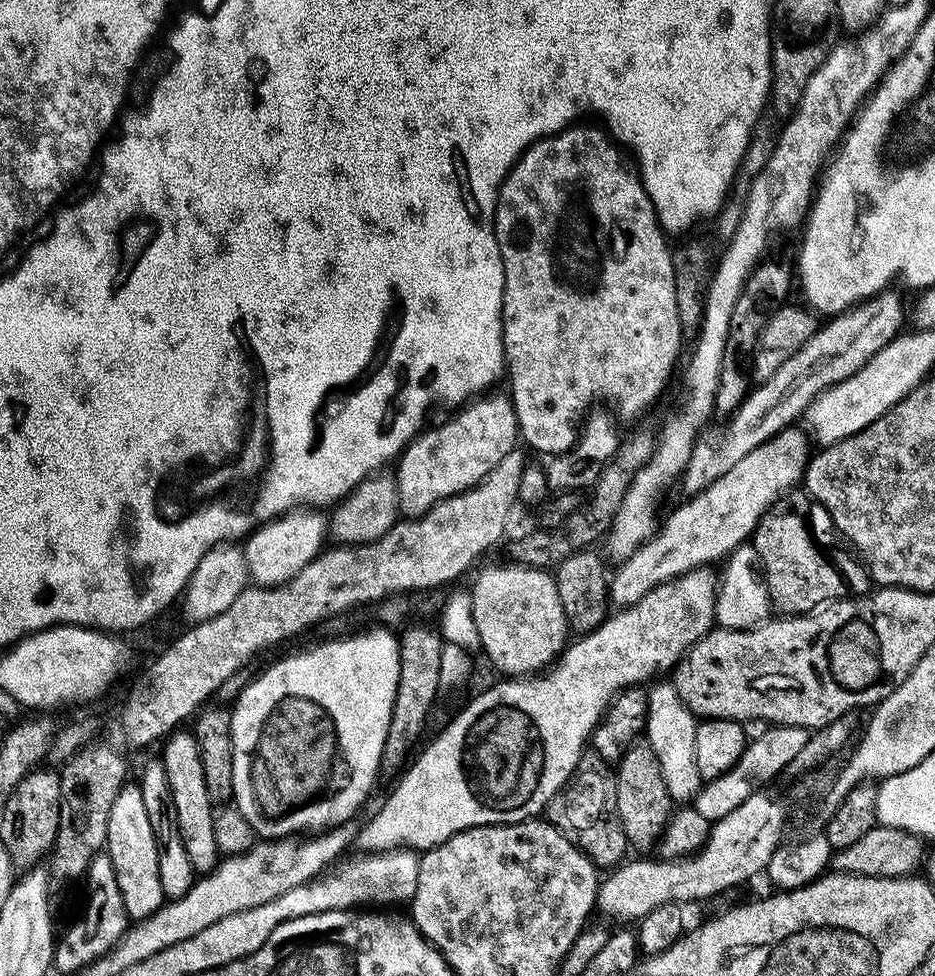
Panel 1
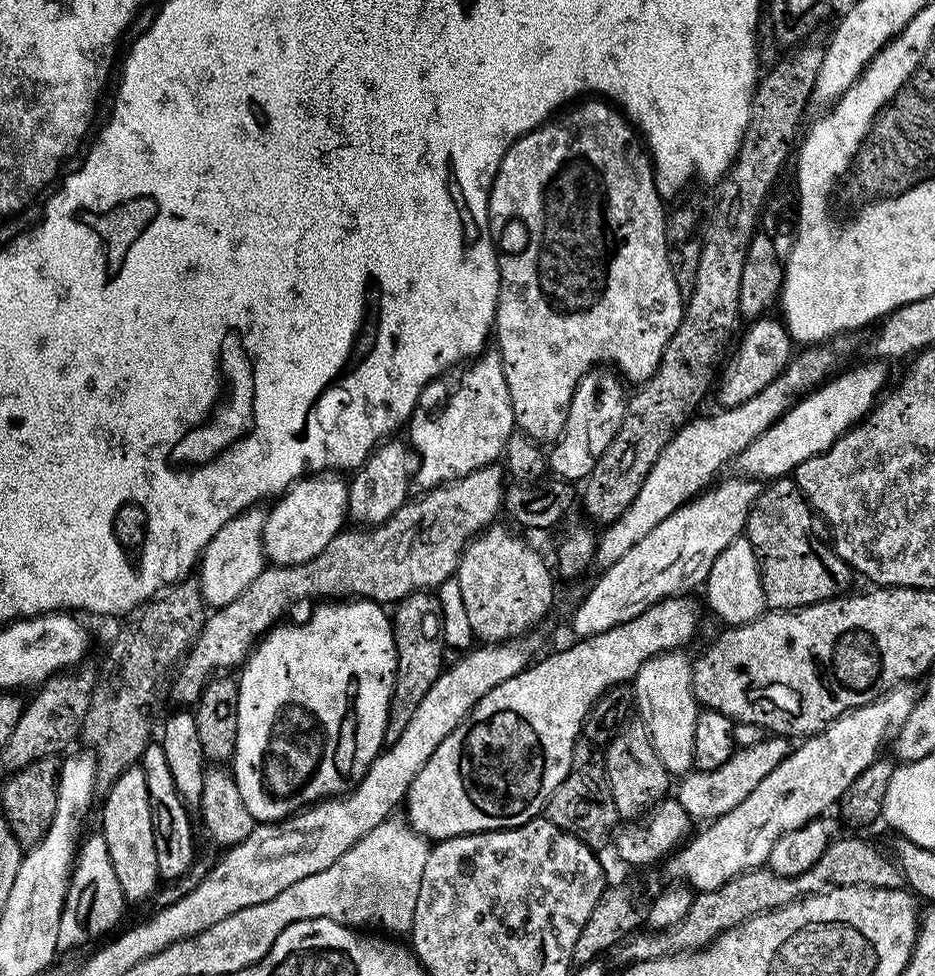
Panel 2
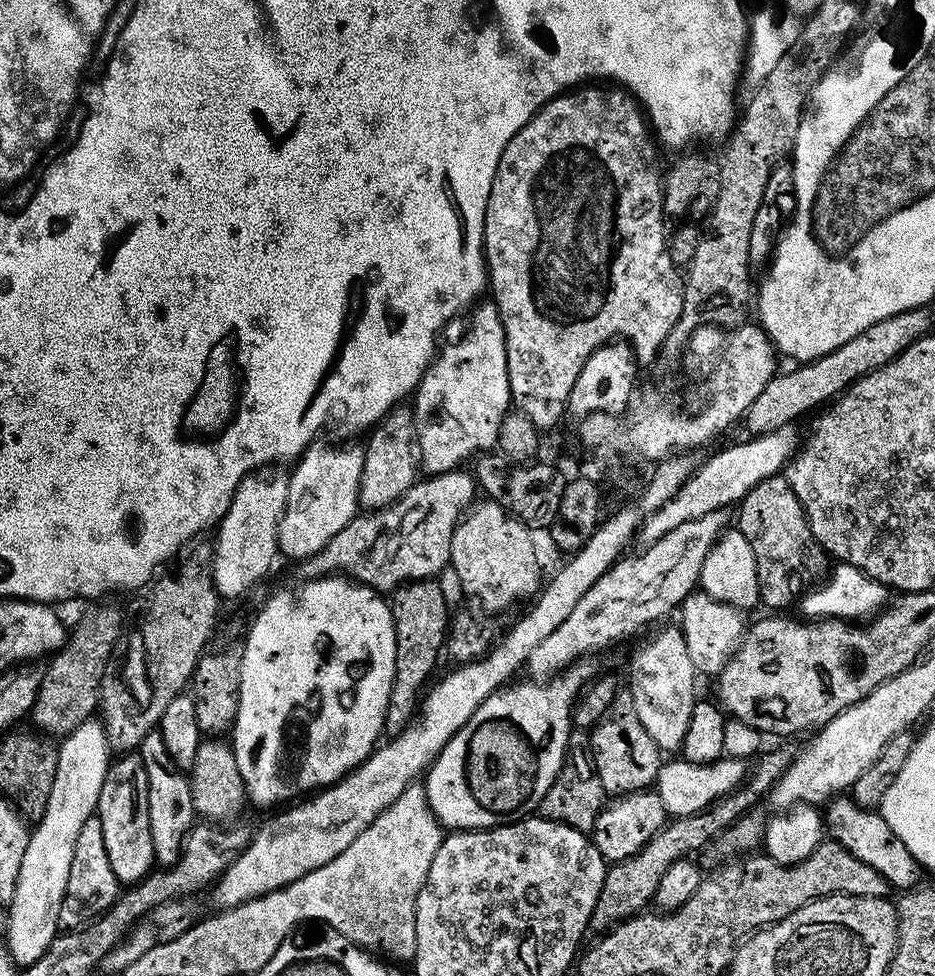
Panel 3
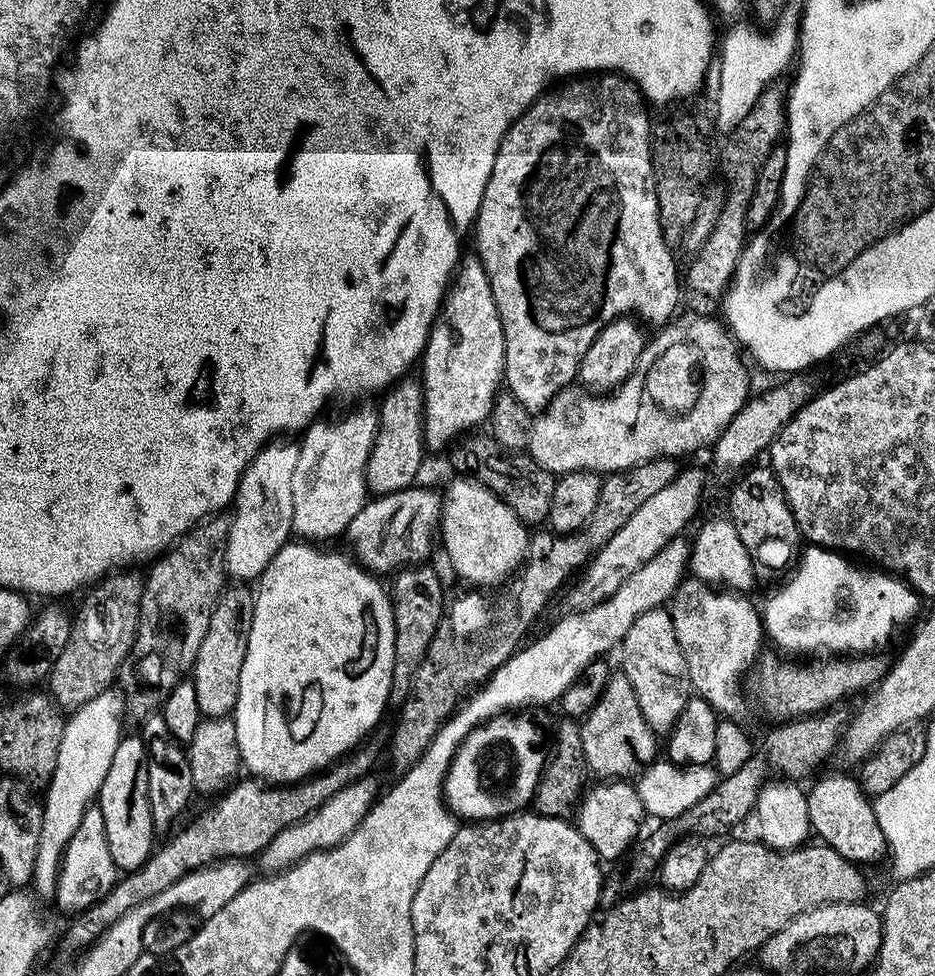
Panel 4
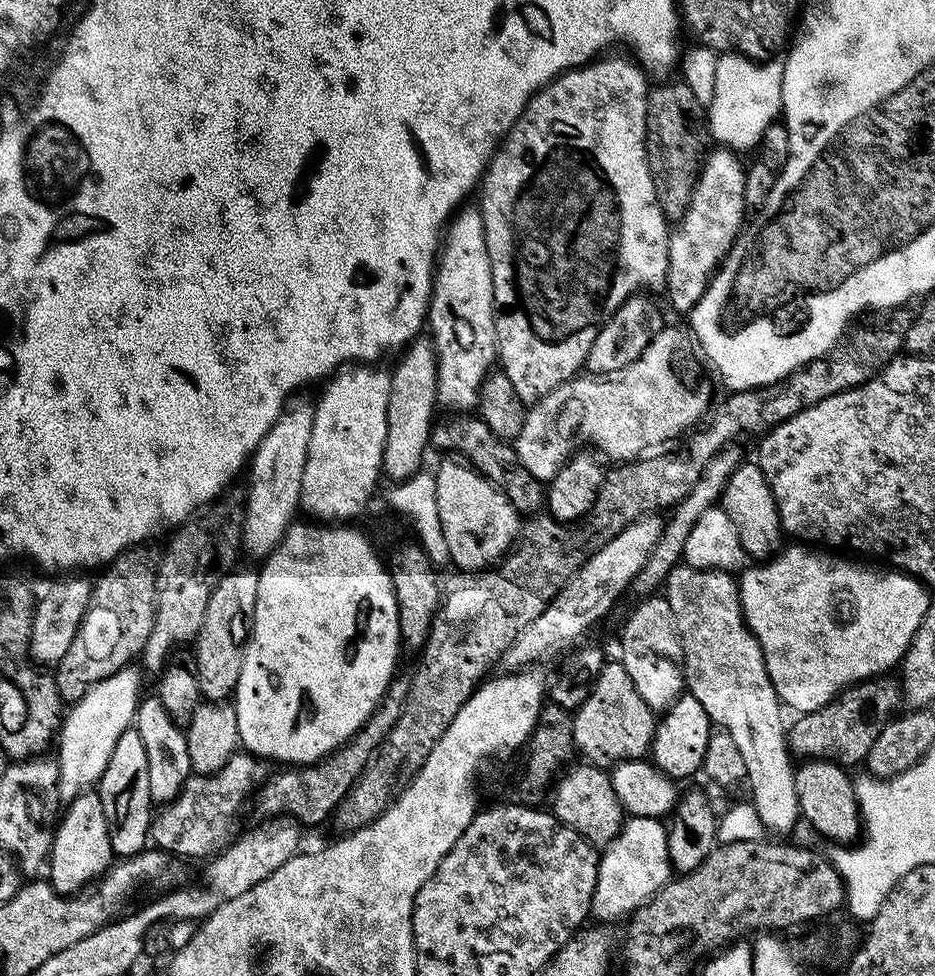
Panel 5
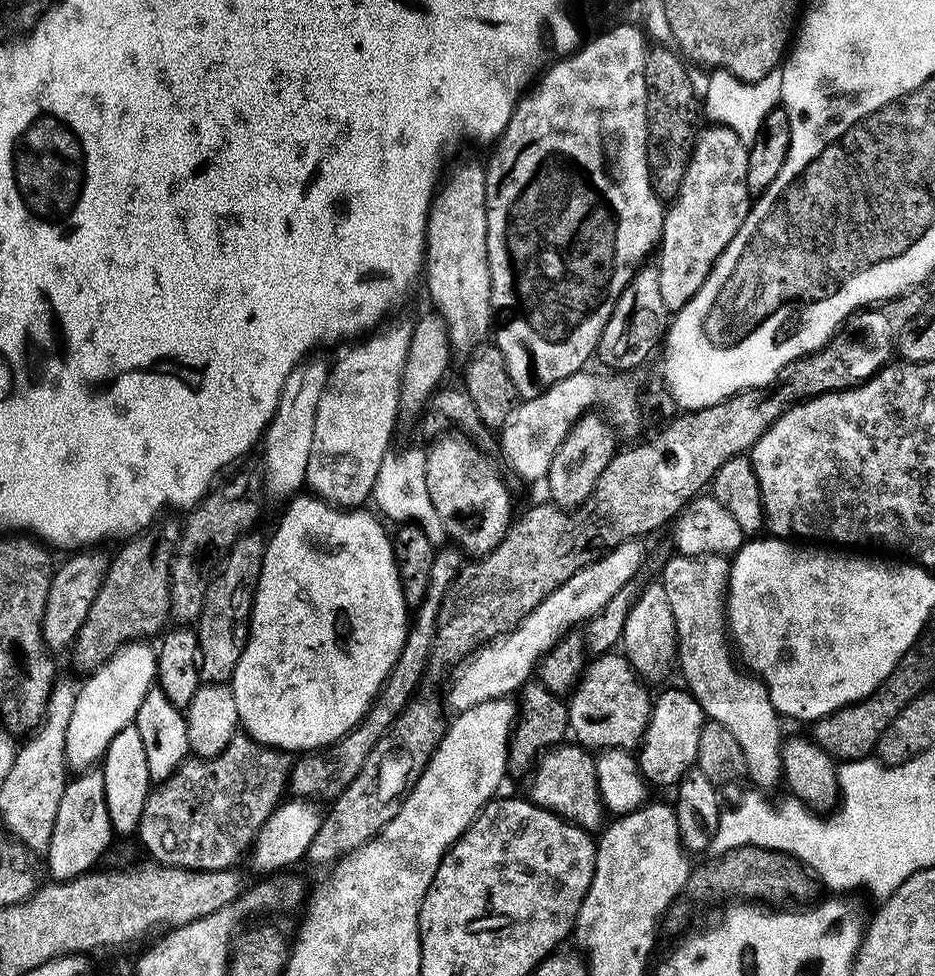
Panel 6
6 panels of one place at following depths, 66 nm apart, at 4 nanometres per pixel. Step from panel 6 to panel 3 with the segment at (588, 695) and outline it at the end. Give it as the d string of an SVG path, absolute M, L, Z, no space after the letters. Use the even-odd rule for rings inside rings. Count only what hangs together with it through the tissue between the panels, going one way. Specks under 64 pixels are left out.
M628 691L617 692L610 710L590 732L590 755L592 767L596 769L596 777L602 782L605 793L620 797L629 792L642 792L655 785L662 753L660 747L646 734L642 722L638 722L638 710L634 710L634 702Z

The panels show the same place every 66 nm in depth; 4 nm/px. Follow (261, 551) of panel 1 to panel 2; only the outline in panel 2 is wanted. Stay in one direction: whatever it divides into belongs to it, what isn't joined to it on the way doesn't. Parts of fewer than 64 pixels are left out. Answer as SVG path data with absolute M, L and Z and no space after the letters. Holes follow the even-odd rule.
M309 474L296 481L267 509L264 518L264 555L273 565L301 564L326 550L326 542L345 527L348 485L336 474Z

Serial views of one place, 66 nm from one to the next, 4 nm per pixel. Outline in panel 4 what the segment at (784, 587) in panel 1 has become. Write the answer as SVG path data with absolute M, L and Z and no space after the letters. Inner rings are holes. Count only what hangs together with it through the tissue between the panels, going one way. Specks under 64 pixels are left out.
M749 467L743 473L745 476L729 490L726 519L732 523L734 530L738 530L738 538L742 538L742 546L746 546L753 565L760 567L761 564L772 572L780 572L797 559L802 537L784 497L782 486L776 481L771 467L756 467Z

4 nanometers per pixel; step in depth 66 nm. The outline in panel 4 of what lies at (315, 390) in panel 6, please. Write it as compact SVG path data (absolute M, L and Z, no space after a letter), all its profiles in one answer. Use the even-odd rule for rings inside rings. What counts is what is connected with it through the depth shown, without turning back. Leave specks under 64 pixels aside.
M280 438L275 442L265 444L264 449L253 458L246 466L246 470L240 475L240 481L236 487L234 507L230 512L228 522L228 541L226 542L226 554L224 566L229 577L236 582L256 582L266 570L268 563L282 550L282 546L289 543L293 535L292 519L294 518L294 466L298 466L299 443L287 444L287 439Z

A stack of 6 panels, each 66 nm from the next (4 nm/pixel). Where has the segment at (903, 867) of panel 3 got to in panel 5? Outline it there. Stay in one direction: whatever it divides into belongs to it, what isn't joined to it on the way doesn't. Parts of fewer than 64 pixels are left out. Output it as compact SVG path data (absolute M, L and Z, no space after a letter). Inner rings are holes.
M804 760L793 771L794 790L798 794L801 817L820 836L825 836L836 846L848 846L861 835L860 807L856 801L853 777L848 777L843 767L830 760Z

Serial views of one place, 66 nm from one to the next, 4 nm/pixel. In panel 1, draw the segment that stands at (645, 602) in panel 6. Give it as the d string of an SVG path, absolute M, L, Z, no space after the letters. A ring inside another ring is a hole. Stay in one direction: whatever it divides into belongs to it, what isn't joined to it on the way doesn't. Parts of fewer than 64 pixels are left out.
M653 683L648 693L648 723L646 725L646 743L654 750L654 758L662 766L662 778L666 778L666 790L673 801L688 802L695 797L702 787L698 774L698 761L694 755L694 738L696 737L697 717L678 698L675 683Z

